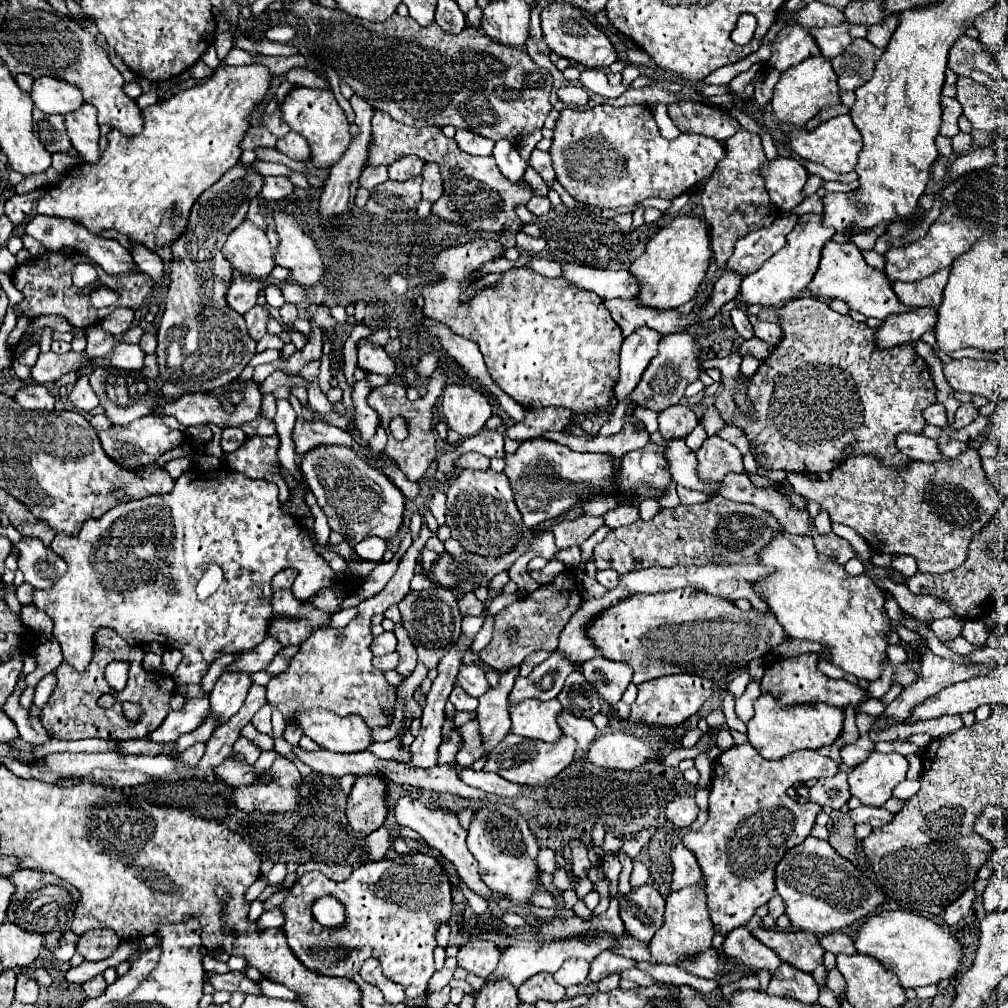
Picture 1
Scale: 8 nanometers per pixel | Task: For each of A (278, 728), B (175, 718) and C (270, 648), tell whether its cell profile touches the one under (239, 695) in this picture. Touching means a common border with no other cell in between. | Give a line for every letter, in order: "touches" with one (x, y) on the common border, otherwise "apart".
A: apart
B: touches (209, 705)
C: touches (238, 671)

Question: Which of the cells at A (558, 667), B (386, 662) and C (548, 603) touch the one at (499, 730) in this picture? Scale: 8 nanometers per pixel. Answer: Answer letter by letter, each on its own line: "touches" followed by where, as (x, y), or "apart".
A: touches (510, 692)
B: apart
C: touches (510, 667)

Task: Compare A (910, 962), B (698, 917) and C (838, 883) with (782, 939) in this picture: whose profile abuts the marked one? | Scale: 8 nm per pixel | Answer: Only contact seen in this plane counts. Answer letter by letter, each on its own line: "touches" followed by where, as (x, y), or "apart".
A: apart
B: apart
C: touches (810, 932)

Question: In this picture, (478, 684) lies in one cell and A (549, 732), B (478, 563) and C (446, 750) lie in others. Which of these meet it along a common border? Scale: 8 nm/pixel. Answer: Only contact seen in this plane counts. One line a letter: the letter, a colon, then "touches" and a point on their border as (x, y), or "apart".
A: apart
B: apart
C: apart

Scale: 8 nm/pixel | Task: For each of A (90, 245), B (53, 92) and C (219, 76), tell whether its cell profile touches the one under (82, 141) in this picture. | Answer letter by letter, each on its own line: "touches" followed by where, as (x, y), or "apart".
A: apart
B: touches (74, 109)
C: touches (93, 163)

